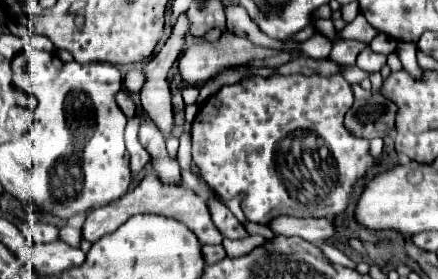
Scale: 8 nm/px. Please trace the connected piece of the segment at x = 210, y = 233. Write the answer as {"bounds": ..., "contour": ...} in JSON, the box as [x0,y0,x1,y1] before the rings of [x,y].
{"bounds":[83,171,223,245],"contour":[[[151,171],[141,179],[141,183],[133,191],[129,191],[127,195],[123,195],[123,199],[117,199],[115,203],[109,203],[109,205],[93,209],[87,215],[87,221],[83,225],[83,239],[89,241],[89,243],[95,243],[103,235],[113,233],[129,217],[139,215],[139,213],[153,213],[153,215],[163,215],[163,217],[181,221],[183,225],[191,227],[191,231],[197,235],[197,239],[199,239],[201,245],[219,245],[221,239],[223,239],[223,235],[219,235],[217,227],[211,221],[211,215],[207,211],[207,203],[205,203],[203,197],[195,195],[191,189],[185,189],[183,185],[175,187],[175,185],[163,185],[163,183],[159,183],[159,179]]]}

